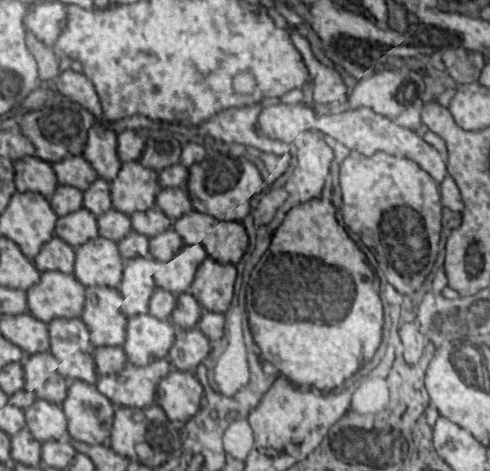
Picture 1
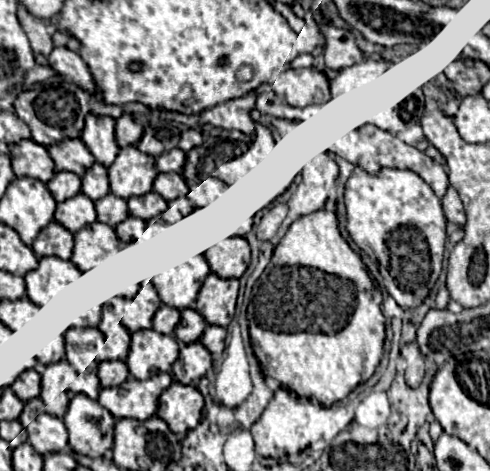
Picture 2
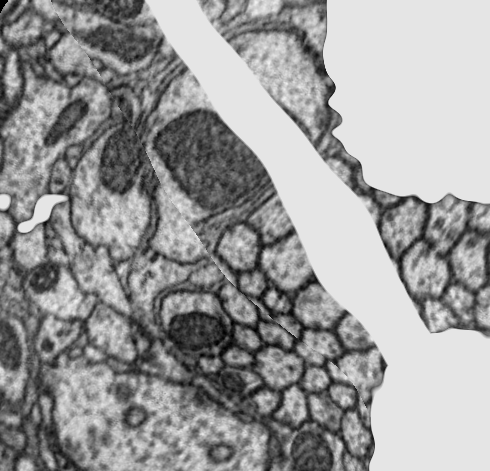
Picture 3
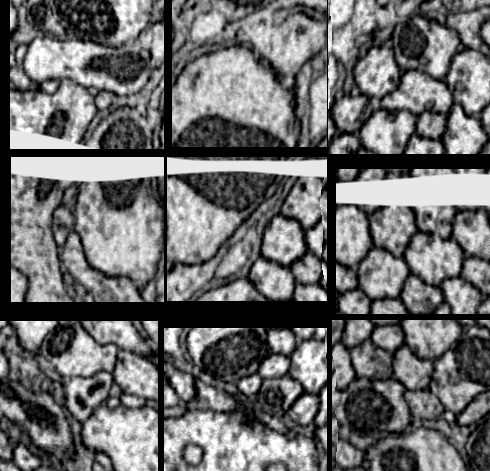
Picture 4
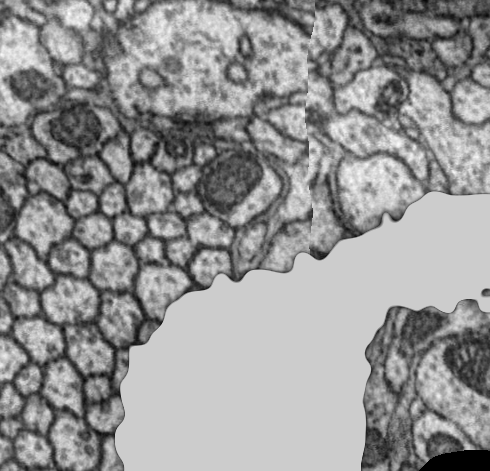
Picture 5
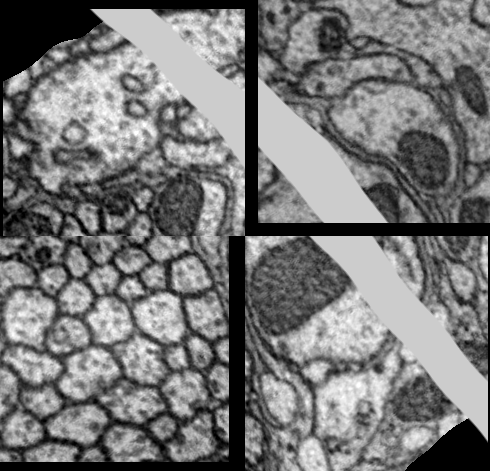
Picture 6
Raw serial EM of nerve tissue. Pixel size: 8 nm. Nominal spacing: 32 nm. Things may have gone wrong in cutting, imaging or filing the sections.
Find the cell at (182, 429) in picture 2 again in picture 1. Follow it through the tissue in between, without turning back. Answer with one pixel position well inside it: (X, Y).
(181, 393)

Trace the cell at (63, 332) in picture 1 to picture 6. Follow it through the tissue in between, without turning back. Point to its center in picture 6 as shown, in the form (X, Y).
(133, 404)

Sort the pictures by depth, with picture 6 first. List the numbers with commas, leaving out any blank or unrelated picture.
6, 5, 4, 3, 2, 1

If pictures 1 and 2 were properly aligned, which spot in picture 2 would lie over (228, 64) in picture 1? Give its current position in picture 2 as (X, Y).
(231, 56)

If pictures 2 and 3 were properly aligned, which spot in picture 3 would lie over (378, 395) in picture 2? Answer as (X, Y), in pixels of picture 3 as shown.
(251, 13)

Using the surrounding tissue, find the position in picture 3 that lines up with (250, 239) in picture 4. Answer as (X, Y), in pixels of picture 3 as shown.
(209, 235)

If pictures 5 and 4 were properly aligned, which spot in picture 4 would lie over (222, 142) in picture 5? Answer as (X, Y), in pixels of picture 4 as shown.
(228, 391)

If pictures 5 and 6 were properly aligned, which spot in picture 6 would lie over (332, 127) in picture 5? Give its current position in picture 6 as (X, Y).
(298, 87)

